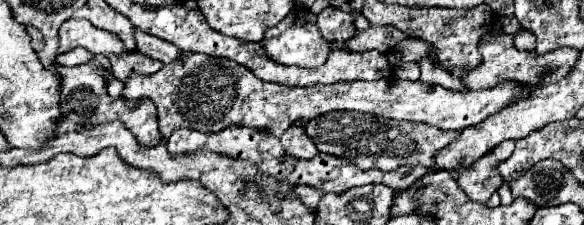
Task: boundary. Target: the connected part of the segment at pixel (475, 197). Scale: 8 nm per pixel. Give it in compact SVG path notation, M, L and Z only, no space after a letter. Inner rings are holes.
M504 142L506 146L498 146L492 154L480 158L472 170L468 170L468 176L460 180L460 188L466 192L466 196L472 202L486 204L494 190L502 186L502 176L496 172L496 164L500 160L506 160L512 154L512 142Z

